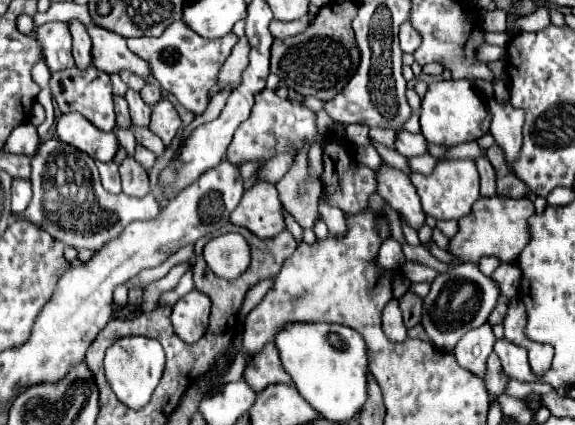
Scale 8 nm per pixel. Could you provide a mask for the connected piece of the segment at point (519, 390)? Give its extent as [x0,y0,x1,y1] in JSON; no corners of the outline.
[506,380,552,399]

